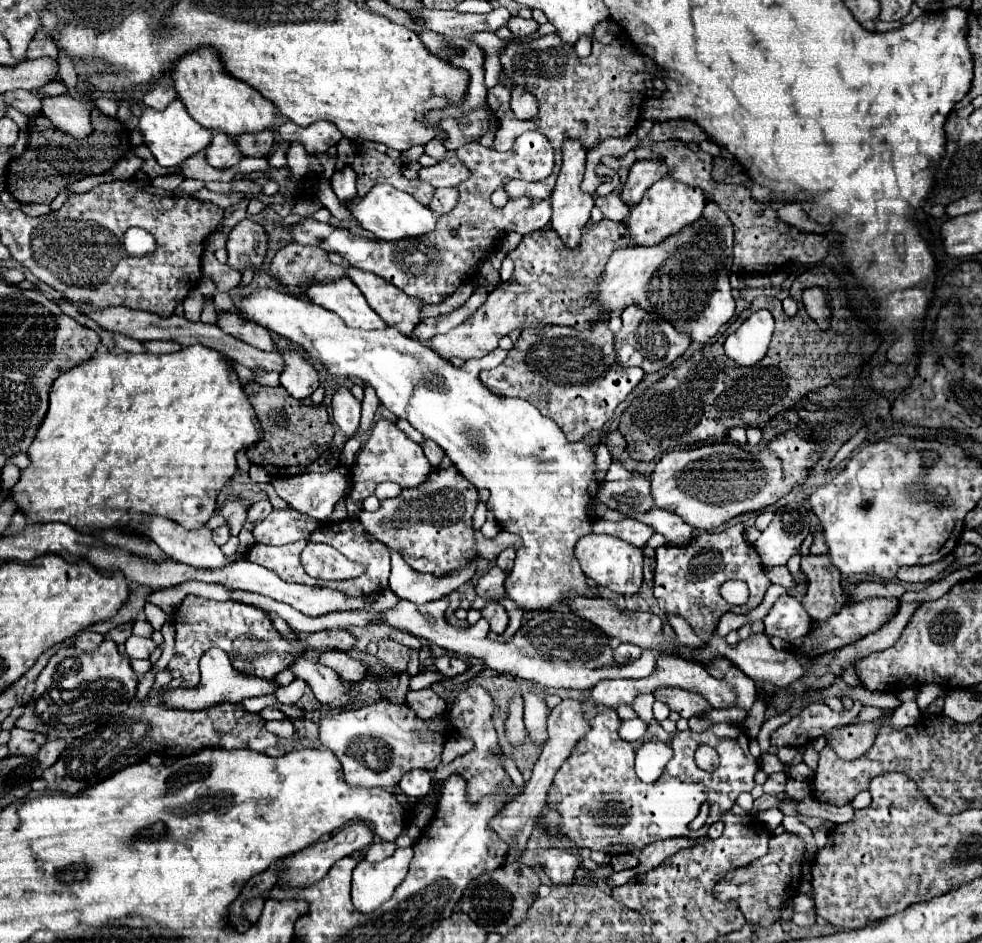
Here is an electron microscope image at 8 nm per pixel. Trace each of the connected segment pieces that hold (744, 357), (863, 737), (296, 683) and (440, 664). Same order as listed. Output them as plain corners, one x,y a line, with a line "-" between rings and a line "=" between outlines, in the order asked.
755,311
725,341
725,353
737,365
755,365
767,353
773,333
773,317
769,311
=
877,719
849,723
825,735
827,745
845,761
853,761
867,753
877,737
=
295,678
289,685
279,687
279,689
275,691
277,701
279,701
279,703
285,703
285,705
293,705
295,701
299,703
299,699
303,697
303,693
305,693
305,689
307,689
308,686
304,680
=
441,655
441,657
430,657
425,661
425,666
435,665
439,669
439,673
447,675
447,677
457,677
461,673
465,673
467,665
463,659
453,657
453,655

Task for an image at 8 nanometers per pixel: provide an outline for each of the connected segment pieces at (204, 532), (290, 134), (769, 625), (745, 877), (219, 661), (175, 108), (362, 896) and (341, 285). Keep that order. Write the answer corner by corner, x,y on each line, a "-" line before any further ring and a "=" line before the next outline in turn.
157,515
149,519
145,535
175,561
199,569
221,569
229,565
221,549
213,543
211,529
207,525
199,529
185,529
179,523
=
287,121
281,125
279,133
289,143
301,143
309,155
327,153
329,147
335,147
343,139
343,133
329,121
317,121
309,127
299,127
297,123
=
787,593
773,603
771,611
763,621
765,621
765,635
779,637
787,643
807,635
811,629
811,617
805,613
805,607
=
783,833
779,837
771,837
767,855
759,857
757,861
751,861
749,865
731,871
725,879
721,879
715,885
715,897
719,901
737,901
741,913
745,919
755,927
773,927
773,923
779,921
781,907
789,901
789,887
793,887
795,881
801,877
801,863
799,857
803,855
805,845
803,841
793,833
=
209,649
203,657
201,657
201,681
197,687
191,689
173,689
169,691
167,687
163,687
159,691
159,697
165,705
175,707
175,709
187,709
187,711
201,711
219,703
241,703
247,697
259,697
259,695
269,695
277,689
277,685
273,685
273,681
265,681
253,675
245,675
237,669
233,669
233,665
229,663
229,655
221,649
=
177,99
173,101
173,105
167,105
165,111
155,111
151,107
143,109
143,115
139,119
139,129
145,137
145,145
151,149
153,157
157,159
159,165
163,167
173,167
173,165
181,165
185,159
193,157
195,153
203,151
211,139
213,139
213,131
201,127
185,109
185,105
=
397,849
389,859
370,863
363,859
352,873
351,899
354,907
371,913
381,907
405,879
413,849
=
339,277
337,281
313,283
307,289
307,297
315,305
321,305
323,309
337,313
349,327
357,327
357,329
387,327
385,321
369,307
357,285
347,277

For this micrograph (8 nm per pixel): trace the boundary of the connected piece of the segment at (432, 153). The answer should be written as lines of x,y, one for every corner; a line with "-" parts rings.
435,137
433,141
429,141
429,143
425,145
425,153
427,153
429,157
441,161
441,159
445,157
445,153
447,153
447,149
445,149
445,145
443,145
443,139
441,139
441,137

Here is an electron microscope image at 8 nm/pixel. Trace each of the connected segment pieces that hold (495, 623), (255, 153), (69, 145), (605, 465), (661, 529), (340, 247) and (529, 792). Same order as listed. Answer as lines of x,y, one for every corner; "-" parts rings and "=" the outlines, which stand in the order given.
489,601
487,607
481,609
481,615
489,621
491,631
495,631
497,635
503,635
503,631
507,629
509,617
507,617
507,611
497,601
=
273,131
243,133
237,137
237,145
245,157
267,157
273,147
=
93,109
91,125
93,131
89,137
75,139
53,127
53,123
41,113
29,117
29,145
23,155
9,161
5,189
9,189
9,193
19,203
51,203
71,183
87,175
107,173
121,157
131,151
129,129
119,119
103,115
99,109
=
601,443
597,449
597,479
599,479
599,483
603,483
603,477
609,469
609,465
611,465
611,455
607,451
607,445
=
653,509
653,511
647,511
647,513
633,513
629,517
645,521
657,533
661,533
671,545
687,545
693,537
693,527
687,525
675,513
665,511
665,509
=
523,133
505,153
487,149
477,141
465,143
457,149
457,157
465,167
469,167
471,175
467,181
455,187
459,191
459,201
453,211
437,219
437,227
433,233
425,237
405,237
401,241
381,241
353,235
347,229
331,227
327,223
315,221
313,217
307,217
303,223
293,227
293,239
303,245
321,247
327,253
339,253
347,265
371,271
387,279
403,293
419,299
421,303
439,305
449,295
453,295
461,283
467,283
477,275
479,263
489,257
501,237
511,231
521,235
533,233
537,229
543,229
551,219
551,199
533,201
529,197
523,197
517,201
509,201
503,209
491,205
491,193
499,187
505,189
505,177
535,182
551,175
553,147
541,133
=
565,699
561,701
561,705
557,705
555,709
551,709
551,715
549,715
549,741
545,743
535,767
533,767
533,773
531,773
531,779
525,787
523,793
517,795
515,801
507,803
499,813
497,817
493,817
493,821
489,823
493,831
499,833
499,837
503,841
507,841
509,845
519,845
521,849
525,849
525,843
531,835
531,829
537,821
537,817
541,815
543,807
545,807
545,799
547,799
547,789
549,785
553,783
553,777
555,773
559,771
561,763
571,755
575,743
589,731
589,725
587,725
587,719
583,717
583,707
581,707
581,701
575,701
575,699

